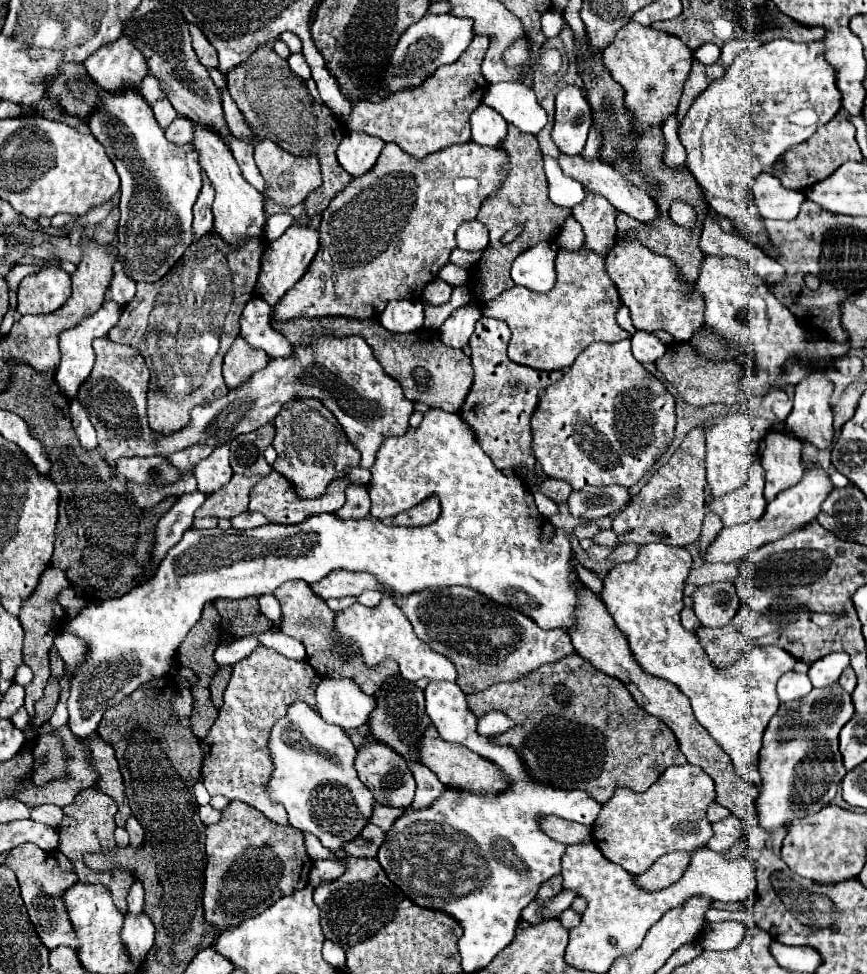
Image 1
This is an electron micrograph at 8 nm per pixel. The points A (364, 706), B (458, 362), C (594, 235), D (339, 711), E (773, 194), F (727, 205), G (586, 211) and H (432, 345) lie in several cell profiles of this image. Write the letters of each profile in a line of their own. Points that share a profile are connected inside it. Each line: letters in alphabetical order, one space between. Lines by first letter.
A D
B H
C G
E
F

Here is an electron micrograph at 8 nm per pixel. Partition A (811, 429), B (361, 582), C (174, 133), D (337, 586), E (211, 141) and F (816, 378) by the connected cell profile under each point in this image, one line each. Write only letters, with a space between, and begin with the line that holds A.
A F
B D
C
E

